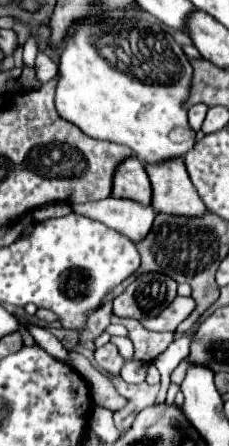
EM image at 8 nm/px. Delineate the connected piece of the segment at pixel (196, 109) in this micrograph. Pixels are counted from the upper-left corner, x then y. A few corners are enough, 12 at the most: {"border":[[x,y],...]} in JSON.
{"border":[[193,105],[189,109],[189,125],[195,131],[207,115],[207,105]]}

